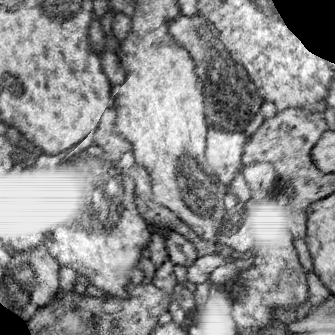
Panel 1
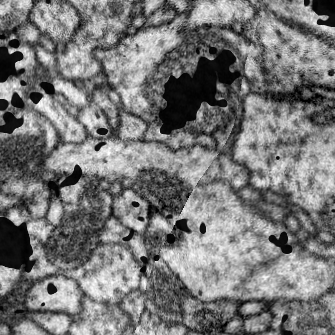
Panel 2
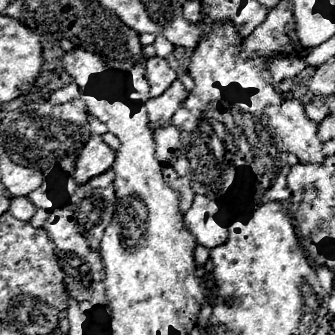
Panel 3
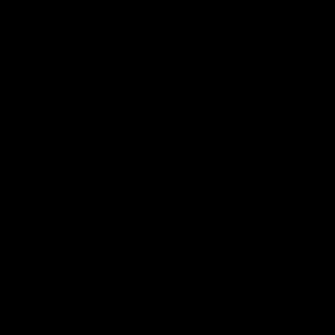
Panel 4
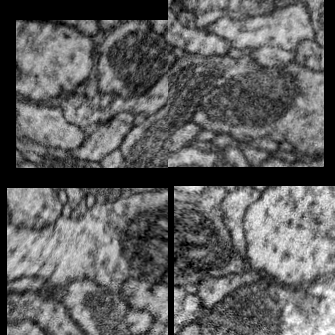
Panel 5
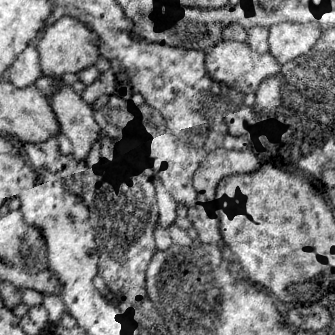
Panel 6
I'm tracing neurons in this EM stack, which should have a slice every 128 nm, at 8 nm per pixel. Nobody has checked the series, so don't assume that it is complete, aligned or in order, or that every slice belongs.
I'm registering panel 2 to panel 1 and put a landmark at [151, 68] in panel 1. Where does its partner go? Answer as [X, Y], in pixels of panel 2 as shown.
[231, 255]

